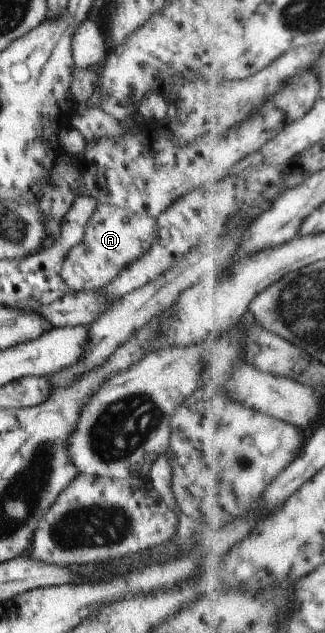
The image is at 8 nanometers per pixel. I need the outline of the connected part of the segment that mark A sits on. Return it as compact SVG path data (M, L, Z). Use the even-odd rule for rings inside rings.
M98 204L87 221L83 238L65 253L59 276L74 291L105 288L120 270L147 252L156 233L155 218L110 204Z

